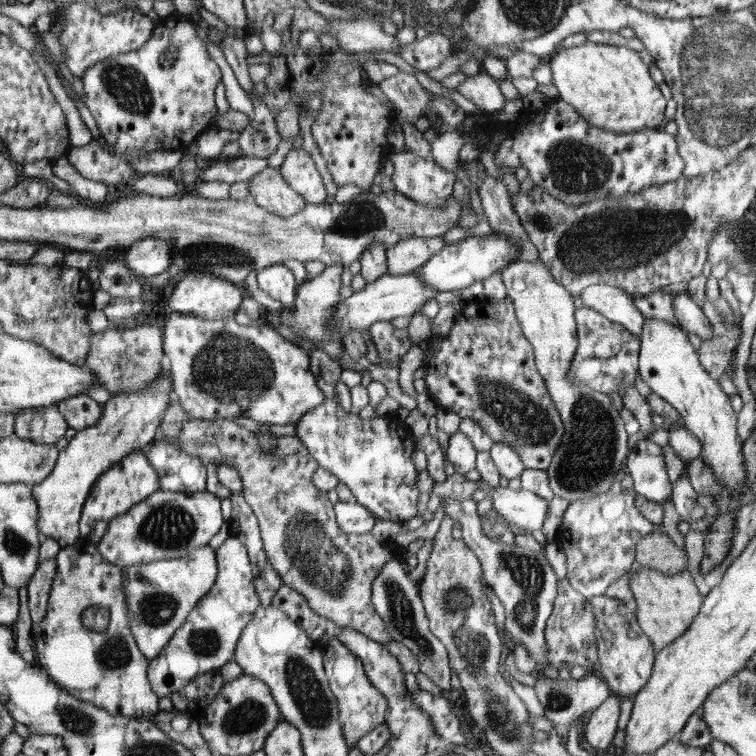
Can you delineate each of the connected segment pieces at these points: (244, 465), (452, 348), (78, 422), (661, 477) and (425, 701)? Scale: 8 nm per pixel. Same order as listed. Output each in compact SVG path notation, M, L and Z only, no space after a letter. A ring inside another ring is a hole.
M199 419L198 422L184 422L175 443L190 456L224 463L238 471L242 478L242 486L244 486L241 494L259 519L260 536L266 547L268 560L282 577L283 584L302 594L316 614L331 620L338 628L356 629L382 644L393 640L383 618L372 604L372 583L379 569L381 570L384 564L394 558L394 553L400 562L404 562L404 549L398 546L398 543L395 545L392 541L379 540L371 532L359 537L338 528L337 516L334 516L334 508L328 502L326 492L316 488L312 482L316 469L319 467L319 461L312 456L311 452L308 452L308 448L296 434L280 436L280 438L276 436L276 448L272 452L262 452L260 440L256 438L255 432L234 423L233 420L200 422Z
M508 297L497 303L485 299L467 302L466 307L458 312L450 334L430 337L432 352L431 358L426 357L422 366L424 381L428 394L437 400L442 409L455 411L461 420L472 418L493 442L512 446L525 468L545 471L551 466L556 447L563 440L564 422L548 392L547 382L536 369L534 348L524 336L516 314L515 304Z
M85 394L68 396L58 401L55 406L77 431L93 427L100 421L100 415L102 415L102 404Z
M645 438L634 444L626 464L635 492L659 504L670 498L672 492L664 463L664 458L660 456L660 446Z
M419 689L408 691L411 702L428 716L433 728L436 728L436 735L448 744L463 746L466 745L466 738L462 736L456 716L450 712L450 702L446 698L433 696L432 693Z

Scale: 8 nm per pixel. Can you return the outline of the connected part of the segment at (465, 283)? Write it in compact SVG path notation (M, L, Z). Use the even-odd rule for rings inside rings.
M494 232L492 236L472 237L446 245L442 251L432 256L429 261L420 266L416 272L422 285L427 285L432 291L461 292L475 281L489 278L498 269L502 271L506 264L512 264L517 259L515 241L508 241L501 233Z

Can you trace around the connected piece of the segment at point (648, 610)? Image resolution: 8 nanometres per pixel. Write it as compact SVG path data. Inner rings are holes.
M639 564L633 566L633 569L635 572L630 577L629 588L637 603L638 626L647 633L658 654L688 631L696 616L699 616L703 596L700 595L700 590L687 566L684 571L673 575L666 575Z

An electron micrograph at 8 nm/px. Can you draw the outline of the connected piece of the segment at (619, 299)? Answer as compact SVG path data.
M598 284L584 288L579 295L584 307L594 309L608 320L623 325L628 332L640 339L644 316L636 309L628 294L611 285Z

